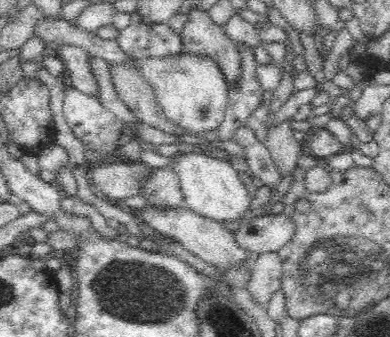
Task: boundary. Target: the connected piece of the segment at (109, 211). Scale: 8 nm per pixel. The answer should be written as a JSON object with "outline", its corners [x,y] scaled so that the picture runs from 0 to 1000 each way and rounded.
{"outline":[[[205,487],[205,493],[179,493],[185,499],[185,528],[195,534],[200,546],[200,588],[215,599],[215,605],[231,605],[241,611],[272,653],[303,653],[313,671],[328,677],[328,700],[338,706],[359,706],[364,700],[364,682],[359,682],[359,653],[349,641],[338,641],[323,617],[313,617],[308,605],[297,599],[282,599],[282,593],[267,593],[256,588],[251,576],[236,570],[236,552],[226,540],[226,493],[221,487]]]}

